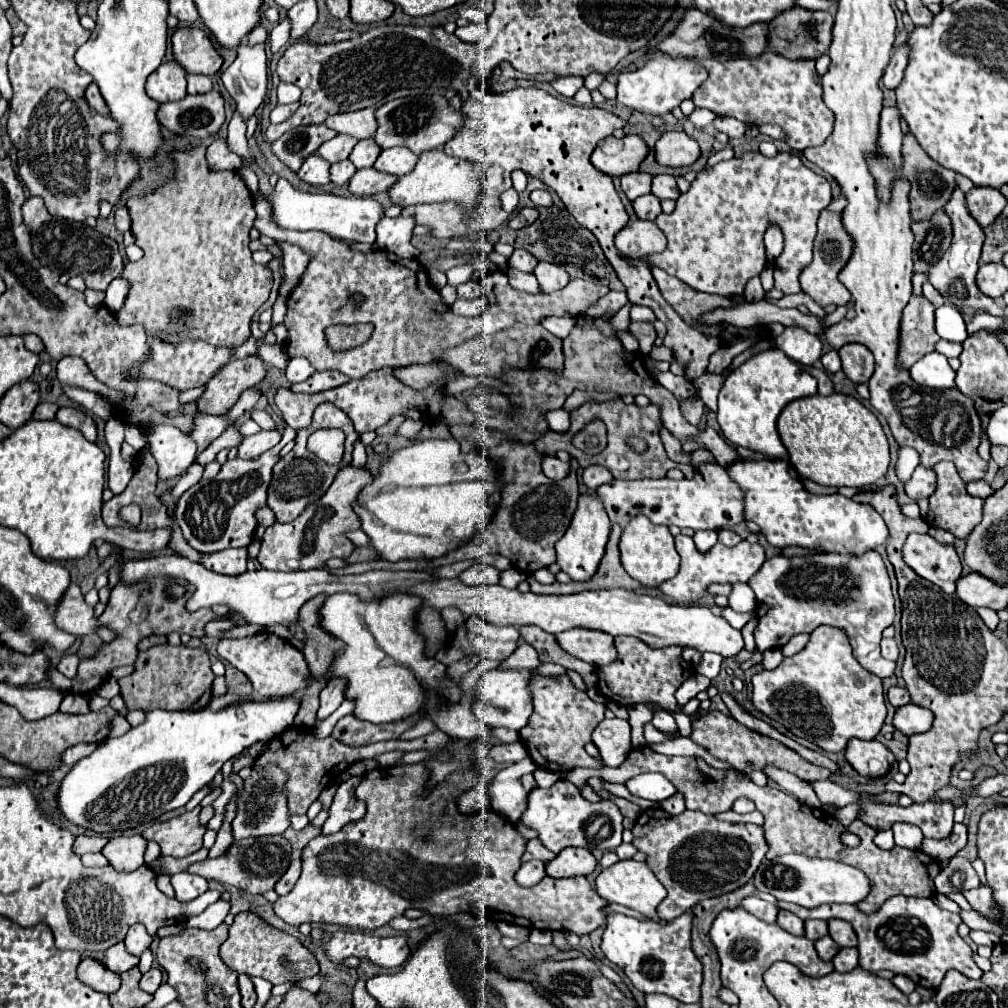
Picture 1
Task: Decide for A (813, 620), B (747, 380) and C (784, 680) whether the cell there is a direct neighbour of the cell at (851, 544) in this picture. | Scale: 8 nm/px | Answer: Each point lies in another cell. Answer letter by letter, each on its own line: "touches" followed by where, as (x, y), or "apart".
A: touches (846, 553)
B: touches (778, 458)
C: apart

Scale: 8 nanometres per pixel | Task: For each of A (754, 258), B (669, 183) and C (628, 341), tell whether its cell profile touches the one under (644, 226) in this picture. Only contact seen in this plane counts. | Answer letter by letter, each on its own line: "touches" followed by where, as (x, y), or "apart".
A: touches (665, 237)
B: apart
C: apart

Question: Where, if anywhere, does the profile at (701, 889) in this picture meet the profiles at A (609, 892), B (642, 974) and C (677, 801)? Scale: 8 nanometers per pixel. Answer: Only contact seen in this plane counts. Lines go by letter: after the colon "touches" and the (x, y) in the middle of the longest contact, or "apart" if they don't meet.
A: touches (663, 887)
B: touches (677, 916)
C: touches (670, 813)

